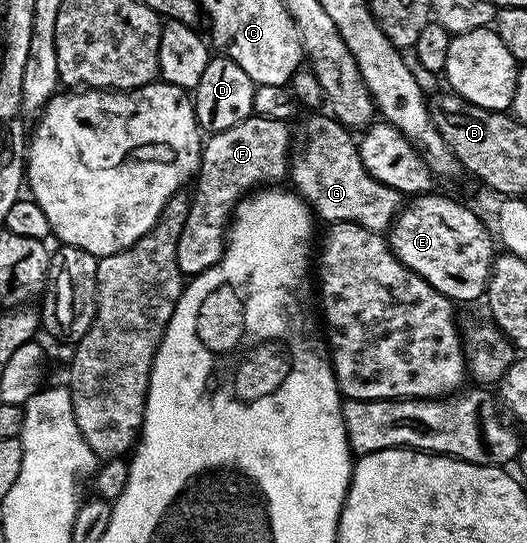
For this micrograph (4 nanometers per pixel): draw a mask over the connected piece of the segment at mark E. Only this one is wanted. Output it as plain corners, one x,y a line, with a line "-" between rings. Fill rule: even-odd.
431,191
425,195
415,196
407,200
403,208
399,209
394,224
388,230
390,250
408,267
417,277
424,279
436,291
455,303
461,301
474,301
483,296
486,285
490,282
490,264
496,256
496,241
486,230
486,225
466,205
453,201
450,197
437,197
437,192

